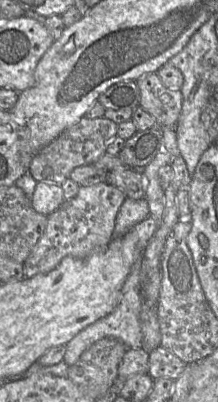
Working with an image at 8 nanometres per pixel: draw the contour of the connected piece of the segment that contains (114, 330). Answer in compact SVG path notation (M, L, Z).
M140 255L132 265L129 275L120 292L120 302L113 312L99 319L93 324L81 330L72 340L66 344L66 351L63 361L68 365L74 365L81 354L96 341L105 337L114 337L120 339L127 348L141 348L143 335L140 325L140 313L142 305L142 289L140 271L143 261L143 255Z

